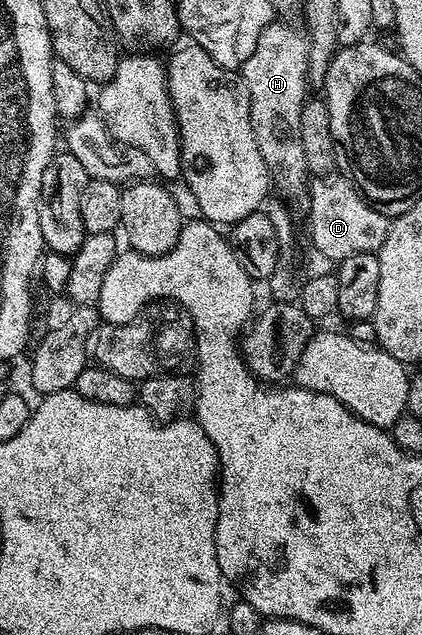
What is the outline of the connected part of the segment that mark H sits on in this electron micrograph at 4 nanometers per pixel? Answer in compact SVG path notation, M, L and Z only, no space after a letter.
M273 21L263 28L253 53L249 53L243 63L241 78L249 97L253 137L257 137L261 157L265 157L265 165L271 170L274 190L284 196L302 196L309 187L309 172L302 148L301 115L303 104L309 99L307 62L311 45L300 28L298 31L291 23L279 22Z

